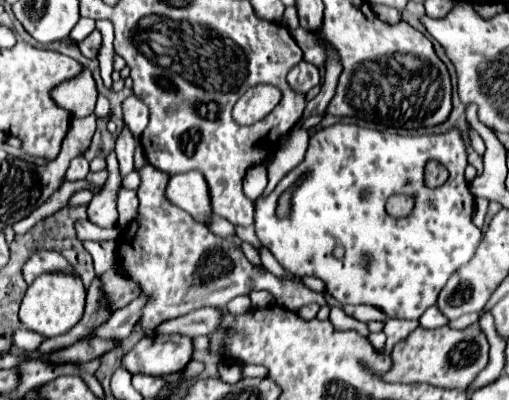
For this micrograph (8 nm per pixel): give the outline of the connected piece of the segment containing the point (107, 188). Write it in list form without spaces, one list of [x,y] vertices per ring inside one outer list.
[[[110,152],[106,162],[108,162],[108,166],[106,166],[108,180],[104,182],[100,192],[96,192],[94,198],[88,204],[88,218],[90,218],[90,222],[94,222],[100,228],[112,228],[116,224],[116,220],[118,220],[116,194],[122,186],[122,176],[120,176],[120,170],[118,170],[116,154]]]

